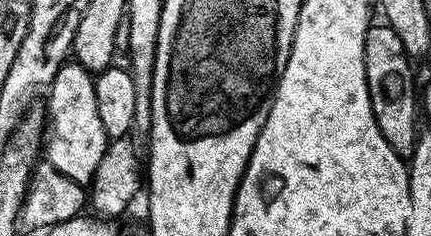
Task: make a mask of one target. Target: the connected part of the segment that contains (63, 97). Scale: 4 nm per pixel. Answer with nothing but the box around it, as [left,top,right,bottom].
[45,60,109,183]

